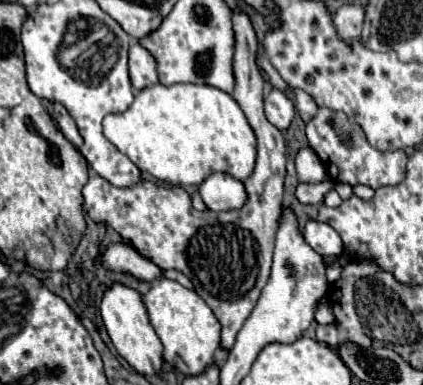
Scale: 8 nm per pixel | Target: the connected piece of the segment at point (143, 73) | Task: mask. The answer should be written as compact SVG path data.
M133 41L129 49L129 77L131 77L131 85L137 91L157 83L155 61L137 41Z

